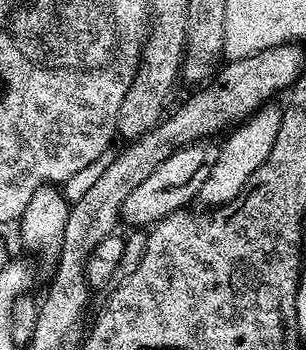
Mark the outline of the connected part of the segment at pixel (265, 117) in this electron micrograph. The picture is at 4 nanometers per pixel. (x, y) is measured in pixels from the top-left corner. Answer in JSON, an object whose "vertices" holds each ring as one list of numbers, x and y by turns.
{"vertices":[[268,102,251,113,249,119,234,127,226,133,227,141,219,144,217,162,213,170,209,170,209,178,205,178,205,186,199,192,198,203,207,204,206,206,218,206,227,204,241,191,245,182,249,182,252,174,269,158,273,150,273,142,277,138,277,130,281,130,283,121,283,109,275,102]]}

